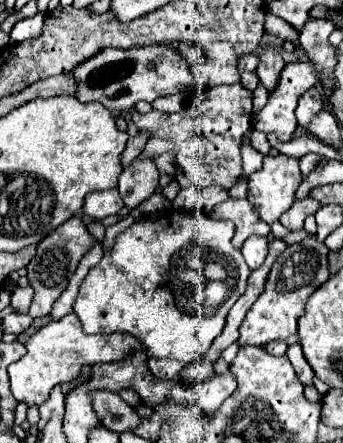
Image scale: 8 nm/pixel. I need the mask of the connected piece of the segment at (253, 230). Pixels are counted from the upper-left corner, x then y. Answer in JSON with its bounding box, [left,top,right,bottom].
[209,200,269,250]

